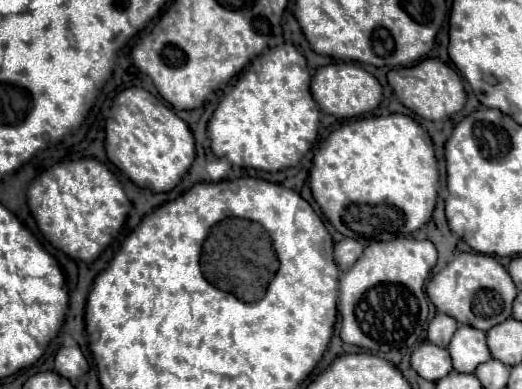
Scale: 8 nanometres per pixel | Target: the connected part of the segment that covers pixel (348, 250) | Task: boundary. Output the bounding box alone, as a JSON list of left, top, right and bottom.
[334,238,364,270]

